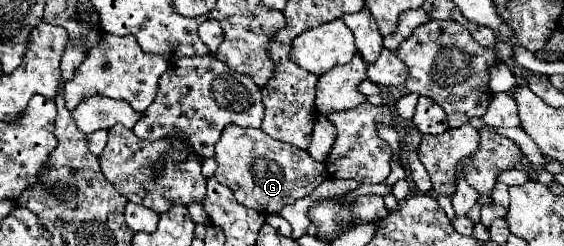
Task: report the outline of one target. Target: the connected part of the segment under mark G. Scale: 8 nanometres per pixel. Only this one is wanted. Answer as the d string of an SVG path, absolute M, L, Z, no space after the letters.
M227 125L223 129L221 139L215 145L215 161L217 181L227 185L241 205L251 207L263 215L279 213L285 205L309 195L319 183L327 179L325 165L313 161L307 151L271 139L261 129L241 129L237 125Z

